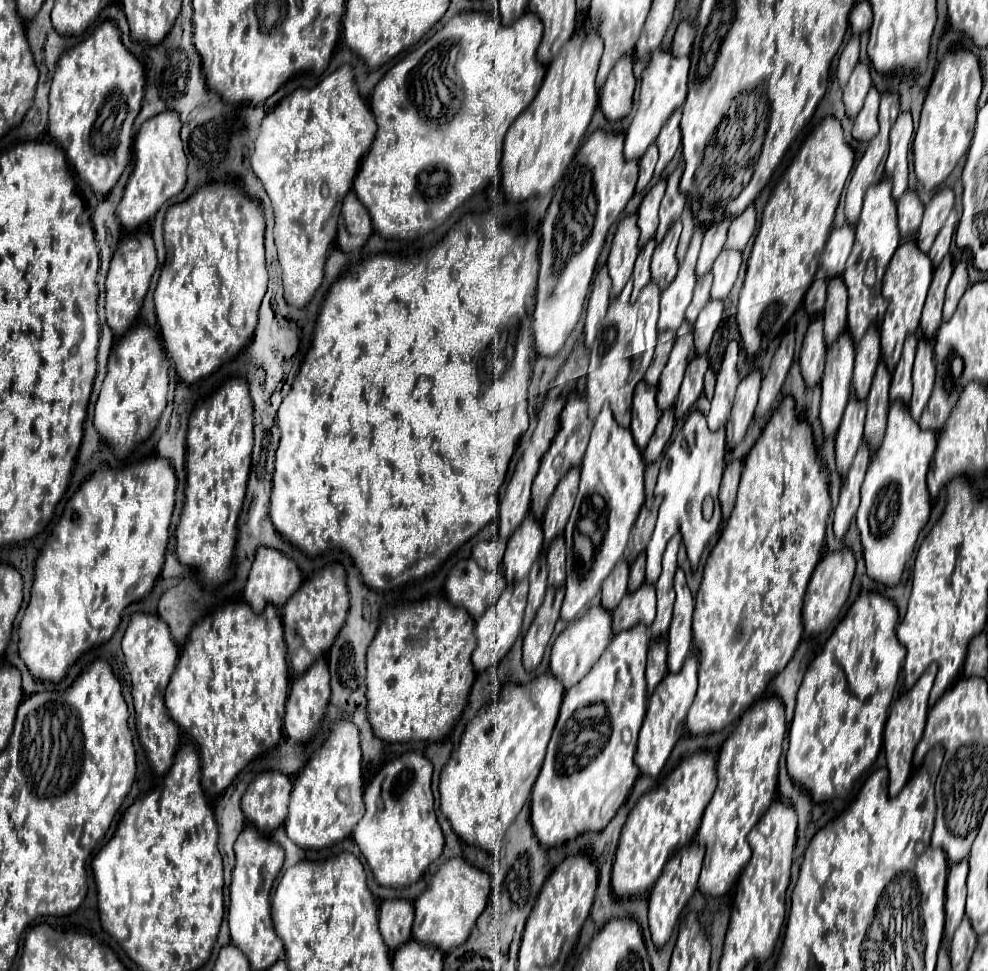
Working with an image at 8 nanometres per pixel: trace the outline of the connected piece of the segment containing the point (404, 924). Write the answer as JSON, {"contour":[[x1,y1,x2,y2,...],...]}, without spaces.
{"contour":[[384,900,380,904,380,932,390,950,396,950,404,940,412,938,412,920,414,906,410,900]]}

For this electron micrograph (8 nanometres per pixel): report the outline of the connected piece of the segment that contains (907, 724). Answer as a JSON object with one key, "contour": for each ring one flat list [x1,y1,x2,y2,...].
{"contour":[[930,664,926,668,926,672,920,676,920,680,914,684,914,688,908,690,904,696,900,696,890,708,888,728,884,726,884,750,886,750,888,772,890,772,890,796,896,796,896,792,900,792,900,788,904,788,904,784,908,782,912,754,924,732,924,722,926,722,926,714,928,714,928,694,934,684,936,670,938,670,938,666]]}

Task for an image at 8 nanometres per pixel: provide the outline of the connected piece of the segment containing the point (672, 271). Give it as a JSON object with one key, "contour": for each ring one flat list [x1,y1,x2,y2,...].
{"contour":[[674,222,668,230,668,234,664,236,664,240,660,242,660,246,654,250,652,256,652,278,656,278,656,284,660,290,668,288,670,282,676,276,678,270,678,262,676,262,676,244,678,244,678,236,680,236,680,222]]}

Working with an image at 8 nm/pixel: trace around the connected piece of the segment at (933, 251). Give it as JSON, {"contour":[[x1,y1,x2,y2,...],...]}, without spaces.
{"contour":[[952,210,950,216,948,216,948,220,944,222,942,230,938,232,938,236,936,236,936,240,934,240,932,248,930,248,930,252,928,252,928,256,930,256,930,260,932,260,934,266,938,266,940,260,948,254,950,242,952,242,954,230,956,230,956,222,958,222,958,216,956,216,956,210]]}

